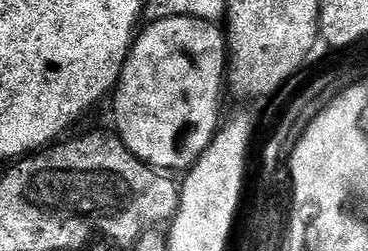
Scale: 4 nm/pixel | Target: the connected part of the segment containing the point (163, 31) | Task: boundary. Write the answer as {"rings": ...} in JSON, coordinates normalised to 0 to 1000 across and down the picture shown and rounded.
{"rings":[[[467,68],[465,76],[405,84],[380,120],[359,187],[351,191],[351,231],[340,239],[329,311],[318,323],[315,359],[302,386],[302,406],[307,402],[307,450],[318,462],[315,526],[323,534],[329,566],[351,590],[356,610],[364,610],[394,653],[416,661],[418,673],[429,681],[470,681],[459,673],[511,681],[563,606],[571,570],[590,538],[592,510],[606,482],[606,470],[601,470],[601,367],[609,375],[614,355],[617,147],[598,96],[576,84],[554,84],[552,76],[530,76],[527,68]]]}

